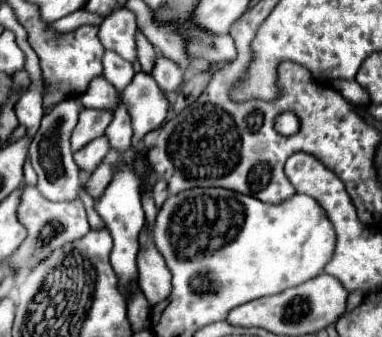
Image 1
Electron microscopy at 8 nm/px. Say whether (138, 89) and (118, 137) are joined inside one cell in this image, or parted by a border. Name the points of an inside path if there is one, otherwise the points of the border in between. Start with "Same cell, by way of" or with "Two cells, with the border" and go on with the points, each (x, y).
Two cells, with the border (121, 100), (125, 103), (126, 109), (128, 110), (128, 115), (130, 116), (133, 131), (132, 145)

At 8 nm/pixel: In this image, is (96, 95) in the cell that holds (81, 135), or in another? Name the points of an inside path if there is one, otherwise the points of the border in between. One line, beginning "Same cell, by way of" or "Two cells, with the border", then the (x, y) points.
Two cells, with the border (82, 107), (99, 109), (113, 113)

